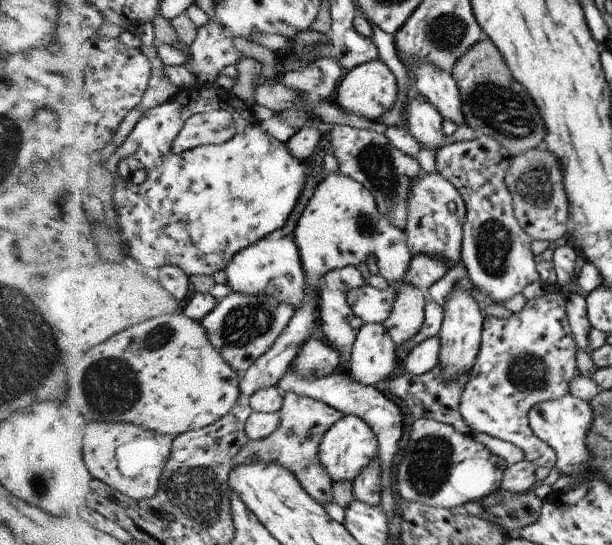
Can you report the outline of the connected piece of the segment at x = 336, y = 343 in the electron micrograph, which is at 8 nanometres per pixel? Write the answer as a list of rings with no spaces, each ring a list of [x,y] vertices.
[[[347,266],[341,269],[335,269],[326,274],[319,281],[319,328],[323,335],[328,339],[327,345],[333,347],[339,353],[339,363],[346,371],[350,366],[351,354],[353,353],[354,343],[357,341],[357,329],[349,329],[351,327],[351,315],[354,311],[347,303],[347,290],[350,286],[360,288],[365,285],[361,273],[355,269],[355,266]]]

